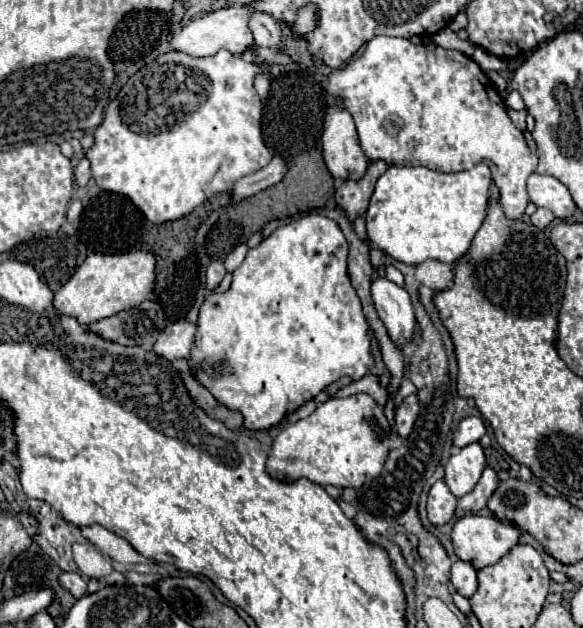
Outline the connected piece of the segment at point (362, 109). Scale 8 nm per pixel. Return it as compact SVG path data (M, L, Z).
M376 36L366 44L360 58L352 60L344 70L330 74L328 96L340 96L350 110L360 136L360 146L370 160L386 160L396 166L426 166L436 172L460 172L472 168L476 162L484 162L492 170L492 178L500 190L504 214L510 220L524 214L524 208L530 202L526 178L536 172L538 158L528 148L524 134L506 114L506 104L498 96L494 84L472 58L458 50L412 44L406 38Z

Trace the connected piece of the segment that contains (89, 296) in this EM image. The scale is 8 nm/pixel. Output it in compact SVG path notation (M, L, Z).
M134 250L128 254L90 254L82 266L78 266L74 276L54 294L52 304L62 316L76 318L82 326L88 326L144 302L152 292L154 266L156 260L144 250Z

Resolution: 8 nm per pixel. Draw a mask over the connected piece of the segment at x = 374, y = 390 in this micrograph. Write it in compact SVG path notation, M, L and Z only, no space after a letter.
M366 374L366 376L364 376L364 378L360 378L358 382L348 384L346 388L338 390L338 394L336 394L336 396L344 398L344 396L360 394L360 392L364 392L364 394L372 396L372 398L374 398L382 408L384 408L384 406L386 406L386 402L388 402L388 392L386 392L386 388L382 388L382 386L380 386L378 376L374 376L374 374Z

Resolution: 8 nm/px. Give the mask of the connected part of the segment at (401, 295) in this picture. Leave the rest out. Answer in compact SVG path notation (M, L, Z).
M388 278L372 280L370 290L380 320L388 326L388 334L392 334L392 340L402 346L406 340L412 338L416 326L414 308L408 292Z

